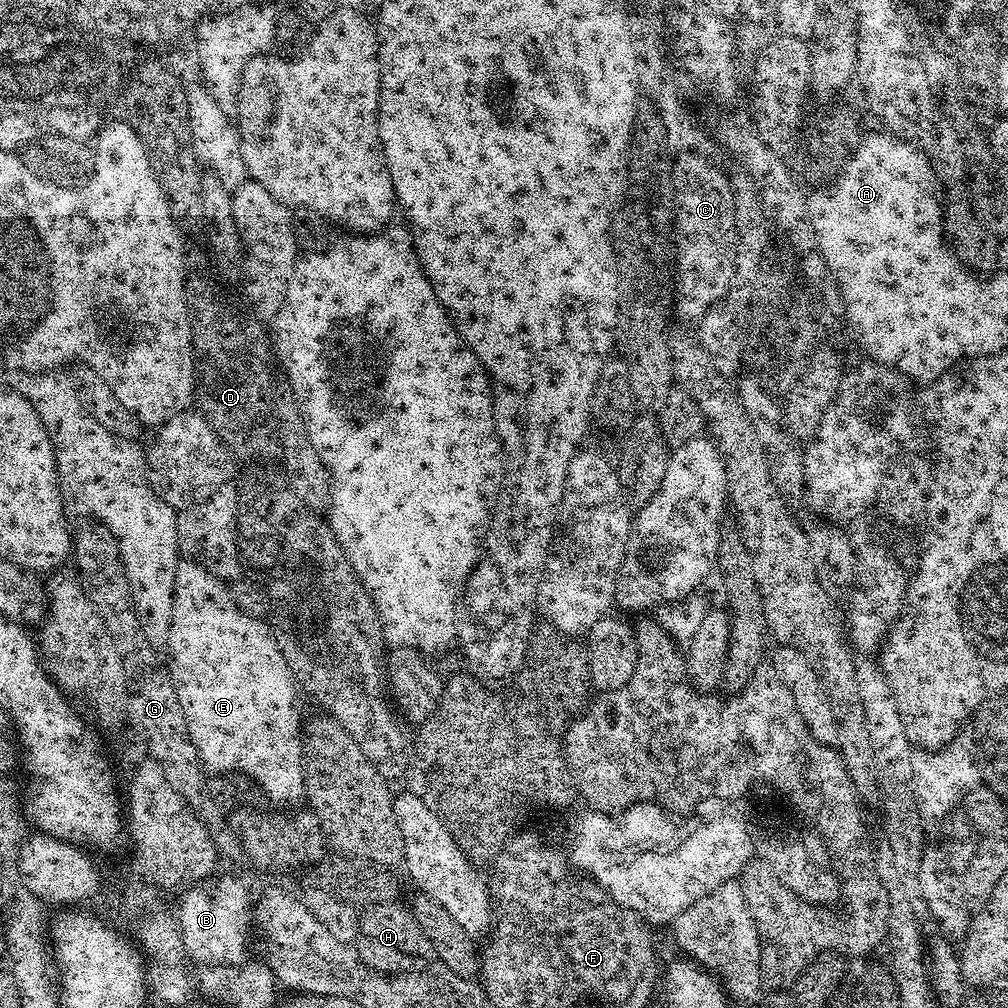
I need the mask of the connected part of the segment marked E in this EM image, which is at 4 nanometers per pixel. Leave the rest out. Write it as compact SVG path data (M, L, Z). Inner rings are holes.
M182 558L178 562L178 566L176 567L176 573L174 574L174 606L172 607L172 617L170 618L170 634L168 635L168 639L166 641L166 649L168 648L168 660L166 656L166 664L170 669L170 675L172 677L172 685L174 686L174 690L178 694L178 702L182 706L182 714L186 718L186 726L190 730L190 738L194 742L194 746L198 750L198 758L200 759L200 763L204 765L205 769L209 773L213 772L241 772L242 774L246 774L250 779L256 783L260 789L264 791L265 797L269 801L273 800L273 805L276 806L296 806L296 804L305 799L304 795L304 765L306 763L306 744L302 739L302 720L300 724L300 696L302 697L302 689L299 684L296 683L296 678L293 676L292 671L290 670L290 666L286 662L286 658L282 658L282 650L278 650L278 642L274 642L274 634L272 633L269 621L267 619L261 618L259 615L243 612L242 609L239 608L238 605L234 602L234 598L232 597L232 593L230 591L229 585L225 583L225 581L220 580L215 576L214 573L207 570L203 564L201 564L198 560L193 558Z

